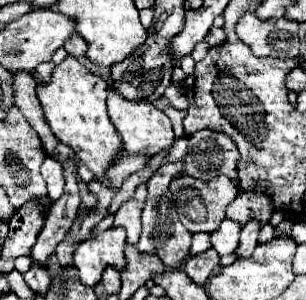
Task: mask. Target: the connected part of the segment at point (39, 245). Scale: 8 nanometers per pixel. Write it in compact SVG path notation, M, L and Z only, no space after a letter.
M64 163L64 175L66 175L66 193L62 199L52 203L48 217L44 221L44 227L38 235L38 241L32 247L32 261L40 267L50 267L50 257L56 251L58 243L64 241L64 235L72 229L72 223L80 209L80 195L78 195L78 183L74 179L74 163Z

